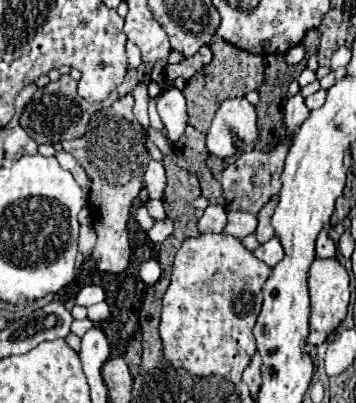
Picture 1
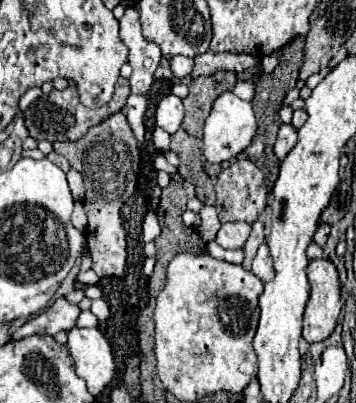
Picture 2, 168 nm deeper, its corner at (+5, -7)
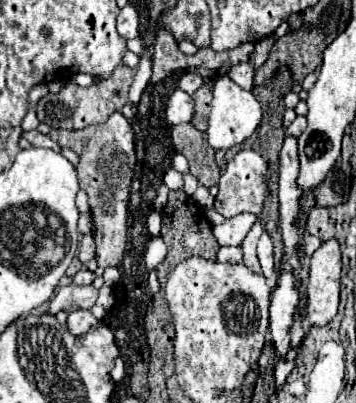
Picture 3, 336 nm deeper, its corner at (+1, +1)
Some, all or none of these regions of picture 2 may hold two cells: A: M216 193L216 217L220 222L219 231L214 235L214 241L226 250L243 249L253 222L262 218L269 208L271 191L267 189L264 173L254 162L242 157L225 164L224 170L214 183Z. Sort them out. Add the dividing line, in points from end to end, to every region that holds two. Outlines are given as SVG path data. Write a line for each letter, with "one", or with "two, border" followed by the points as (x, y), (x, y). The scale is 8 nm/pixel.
A: two, border (220, 225), (228, 221), (237, 220), (246, 221), (251, 225)

